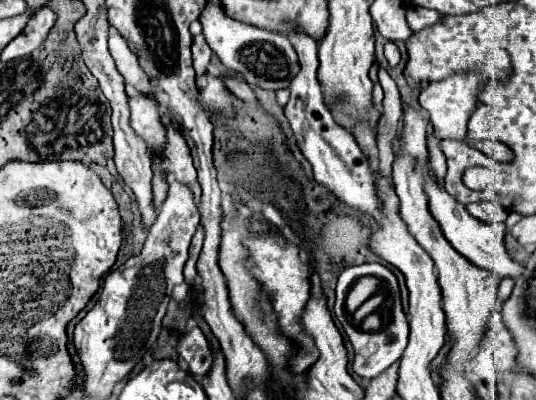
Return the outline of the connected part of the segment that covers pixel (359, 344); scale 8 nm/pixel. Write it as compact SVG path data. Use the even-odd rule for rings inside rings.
M364 263L364 265L354 265L354 267L346 267L340 277L338 277L338 285L336 285L336 303L334 303L334 315L338 317L338 321L342 323L344 331L348 333L350 337L350 343L354 347L354 363L352 363L352 369L356 375L364 377L364 379L374 379L378 377L384 369L388 369L392 363L396 363L402 355L402 351L406 349L408 345L408 331L410 331L410 325L408 325L408 315L404 313L402 309L402 301L400 301L400 287L398 287L398 279L396 275L382 263ZM364 275L374 275L382 281L386 281L388 285L388 297L392 297L392 321L390 325L382 327L380 331L362 331L358 325L354 325L352 321L352 315L346 311L346 295L350 291L350 287Z

